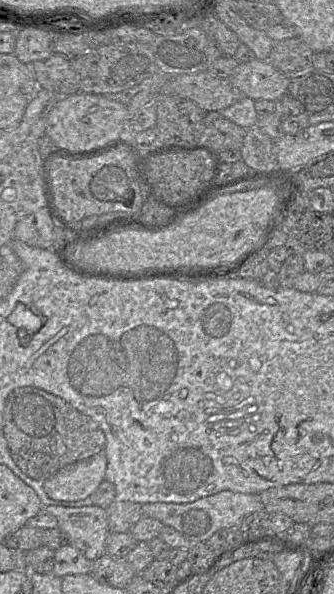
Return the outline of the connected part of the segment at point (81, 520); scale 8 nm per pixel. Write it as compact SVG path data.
M45 506L42 510L54 516L66 542L76 547L90 561L105 554L109 535L106 510L96 506Z

